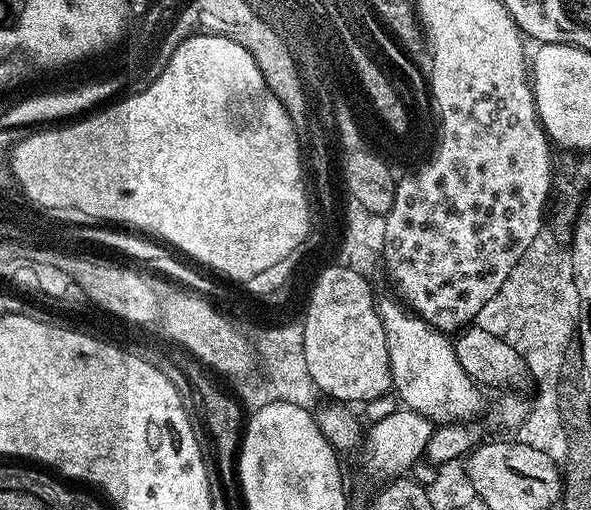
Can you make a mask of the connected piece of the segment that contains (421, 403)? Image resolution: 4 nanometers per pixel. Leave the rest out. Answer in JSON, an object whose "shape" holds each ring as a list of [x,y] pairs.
{"shape":[[[393,300],[376,301],[377,313],[383,322],[383,330],[389,347],[389,361],[393,375],[393,388],[403,400],[402,405],[435,422],[451,422],[462,420],[471,413],[479,404],[479,392],[476,381],[472,380],[459,366],[457,355],[453,349],[454,341],[448,340],[444,331],[438,330],[432,324],[418,317],[417,313],[410,310],[404,303],[396,304]]]}

